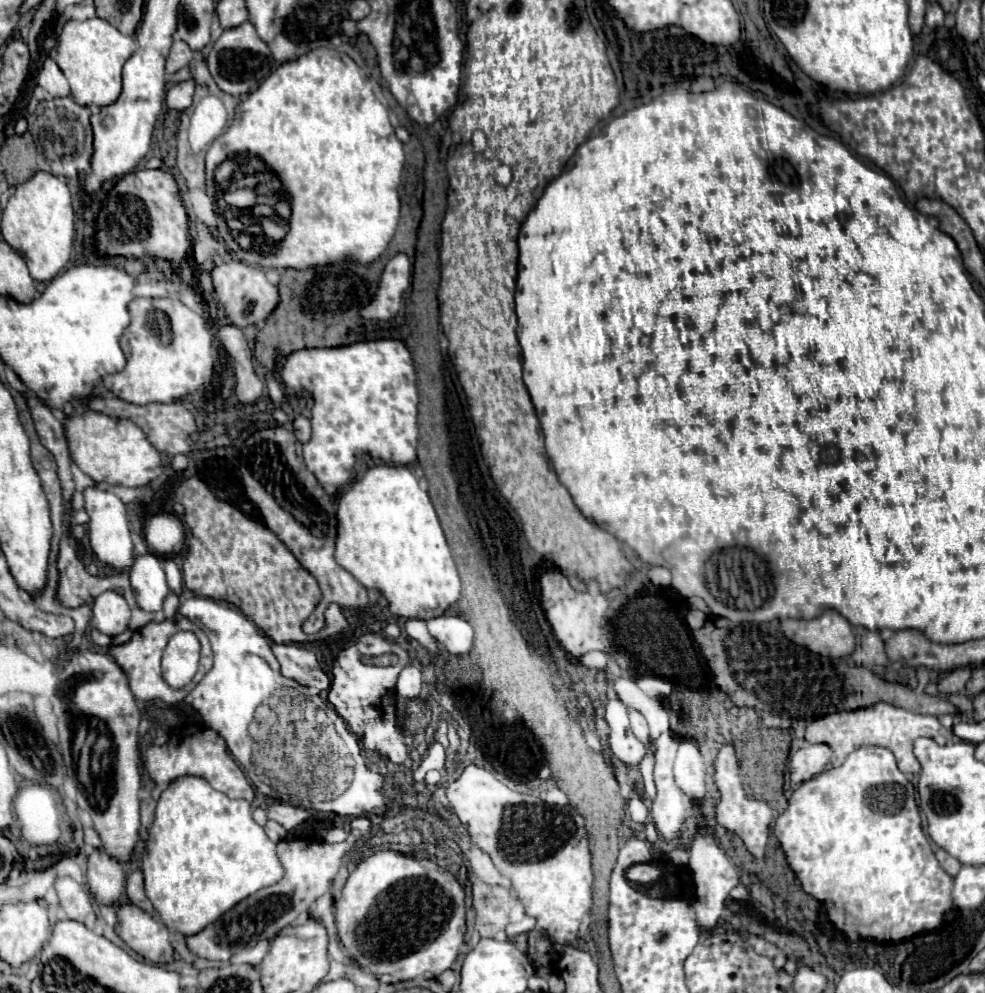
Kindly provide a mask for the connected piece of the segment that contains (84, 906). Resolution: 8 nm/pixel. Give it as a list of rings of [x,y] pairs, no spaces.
[[[68,876],[58,878],[56,880],[56,892],[60,898],[60,906],[64,908],[64,912],[70,920],[76,920],[88,928],[94,928],[96,914],[94,914],[90,896],[86,894],[86,890],[78,882],[74,882]]]

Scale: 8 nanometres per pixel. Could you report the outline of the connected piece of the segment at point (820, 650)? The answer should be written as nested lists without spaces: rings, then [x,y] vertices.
[[[826,610],[822,616],[812,620],[782,620],[782,632],[794,644],[830,658],[850,656],[856,646],[850,622],[840,612],[832,610]]]

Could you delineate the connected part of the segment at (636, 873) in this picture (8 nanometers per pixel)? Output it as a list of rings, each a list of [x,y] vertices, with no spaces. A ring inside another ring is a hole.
[[[634,864],[626,876],[630,882],[638,882],[638,884],[654,884],[660,878],[660,868],[654,864]]]

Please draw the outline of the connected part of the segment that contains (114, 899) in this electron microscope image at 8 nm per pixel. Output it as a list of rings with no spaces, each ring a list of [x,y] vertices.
[[[104,848],[88,856],[88,886],[100,906],[116,906],[124,890],[124,866],[116,864]]]

